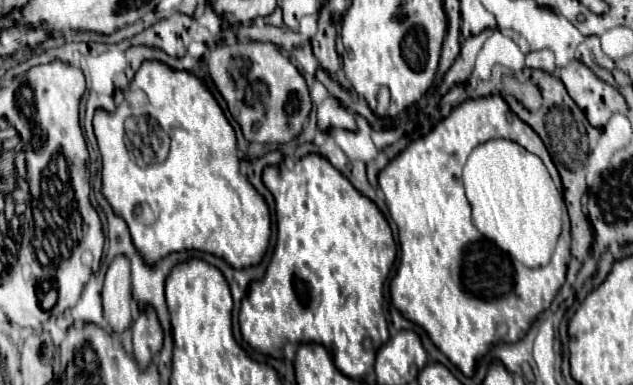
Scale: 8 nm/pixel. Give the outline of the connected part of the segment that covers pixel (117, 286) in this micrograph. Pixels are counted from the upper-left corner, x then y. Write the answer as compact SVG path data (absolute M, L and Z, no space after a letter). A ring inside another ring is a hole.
M119 255L107 269L101 291L103 315L113 333L123 333L131 325L131 271L127 257Z

